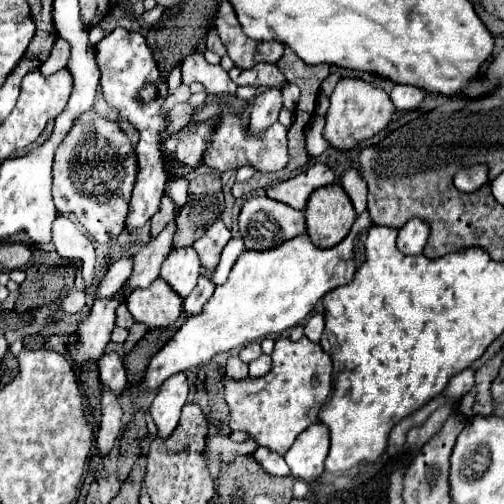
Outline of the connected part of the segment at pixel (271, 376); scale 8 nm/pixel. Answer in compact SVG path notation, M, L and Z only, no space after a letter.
M279 338L275 342L271 358L273 366L261 378L245 378L231 382L231 378L221 372L223 394L229 406L227 426L231 432L247 430L259 446L265 446L277 454L285 454L305 428L319 422L321 404L329 398L333 388L333 364L331 358L321 352L321 346L307 338L301 338L299 342Z

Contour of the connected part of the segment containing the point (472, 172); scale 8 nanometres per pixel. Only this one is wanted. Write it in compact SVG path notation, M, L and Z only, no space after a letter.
M485 164L471 166L471 168L459 170L459 172L455 174L455 186L457 186L461 192L479 190L485 182L487 182L487 166L485 166Z

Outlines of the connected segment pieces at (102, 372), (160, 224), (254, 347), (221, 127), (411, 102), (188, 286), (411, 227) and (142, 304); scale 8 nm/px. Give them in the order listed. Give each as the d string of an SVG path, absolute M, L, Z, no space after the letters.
M115 352L103 354L103 358L99 360L99 380L115 396L119 396L125 390L125 386L127 386L125 368L123 368L123 362L119 360L119 356Z
M163 196L161 200L161 208L159 212L151 218L151 238L155 238L161 230L165 230L165 226L175 218L175 204L169 196Z
M251 342L251 344L247 344L247 346L243 346L241 348L241 352L239 352L239 358L243 360L243 362L251 362L251 360L255 360L257 356L261 356L263 354L263 350L261 350L261 344L259 342Z
M223 110L219 116L219 124L213 128L211 144L203 154L203 164L215 168L219 172L252 165L258 172L275 172L281 170L289 162L287 152L287 128L281 122L271 124L259 137L251 137L248 129L244 130L239 118L241 115L230 110Z
M397 84L393 90L391 90L391 102L397 110L415 110L419 106L419 102L423 100L425 92L415 88L415 86L403 86L403 84Z
M175 248L165 258L159 278L163 278L181 298L185 298L201 276L201 264L193 248Z
M409 220L397 236L397 248L403 254L421 254L427 242L427 226L423 220Z
M155 280L151 288L139 288L127 296L127 308L133 314L135 322L145 324L149 330L169 328L177 322L183 300L163 284L163 280Z

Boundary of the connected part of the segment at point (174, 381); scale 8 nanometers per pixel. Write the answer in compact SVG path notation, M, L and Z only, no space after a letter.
M183 372L171 376L159 388L159 394L155 396L149 410L155 418L155 422L163 424L163 436L169 438L173 434L173 430L179 422L181 408L187 402L187 394L189 394L189 384L187 384L187 378Z

